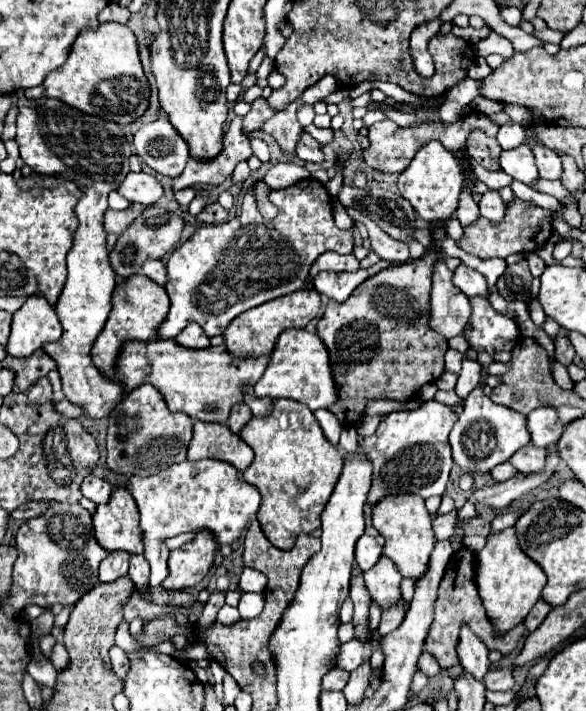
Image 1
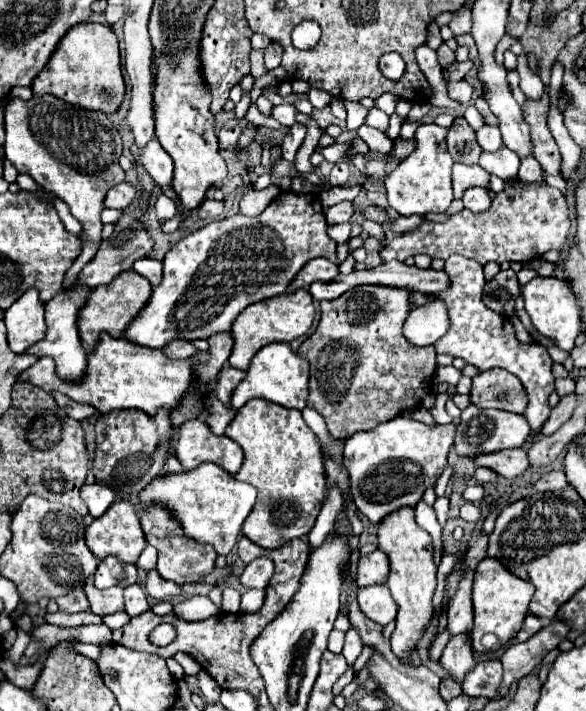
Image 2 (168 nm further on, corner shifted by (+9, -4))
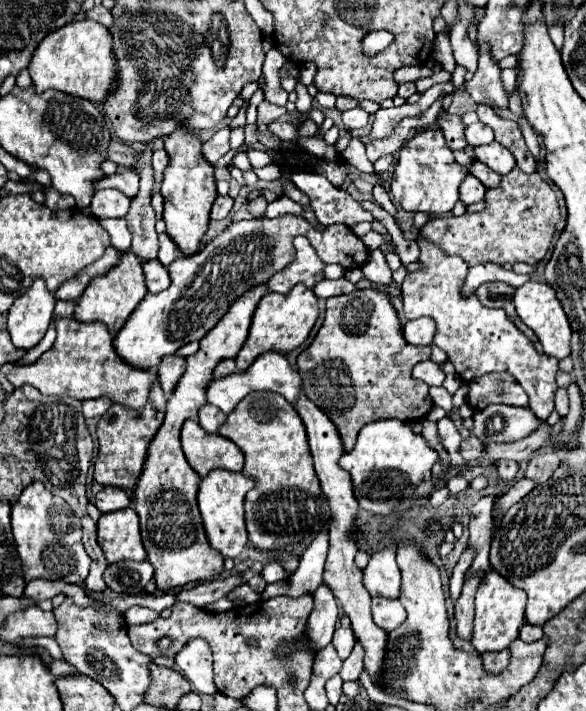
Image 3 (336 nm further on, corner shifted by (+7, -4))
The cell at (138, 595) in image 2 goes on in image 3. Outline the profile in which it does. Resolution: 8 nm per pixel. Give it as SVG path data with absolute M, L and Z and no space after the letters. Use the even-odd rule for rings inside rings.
M132 606L130 610L126 610L126 624L148 624L148 622L152 622L152 620L156 620L156 618L160 618L160 614L158 612L154 612L154 610L148 610L148 608L142 608L142 606Z

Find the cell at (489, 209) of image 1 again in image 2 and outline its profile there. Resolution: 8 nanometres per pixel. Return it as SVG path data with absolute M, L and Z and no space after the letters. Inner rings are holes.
M468 188L462 200L464 200L464 208L472 212L486 212L492 204L492 198L486 188Z

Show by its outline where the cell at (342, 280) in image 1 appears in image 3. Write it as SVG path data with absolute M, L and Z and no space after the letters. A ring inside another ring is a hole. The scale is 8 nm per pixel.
M338 278L338 280L320 280L316 286L314 286L314 294L322 300L328 300L332 296L340 296L340 294L348 294L348 292L354 292L354 284L348 282L346 278Z

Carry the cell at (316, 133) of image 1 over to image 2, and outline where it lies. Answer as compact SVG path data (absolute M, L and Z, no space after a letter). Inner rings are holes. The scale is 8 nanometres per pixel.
M251 103L247 113L246 118L253 123L256 127L265 127L272 130L279 130L286 134L289 131L289 128L281 125L272 116L266 116L262 114L255 103Z

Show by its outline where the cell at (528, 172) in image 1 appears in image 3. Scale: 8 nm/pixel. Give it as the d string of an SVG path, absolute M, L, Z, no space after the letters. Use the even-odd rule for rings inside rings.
M492 142L488 146L476 146L474 158L484 162L492 170L496 170L498 174L508 174L516 166L516 160L510 154L510 150L504 148L502 144L498 144L498 142Z

